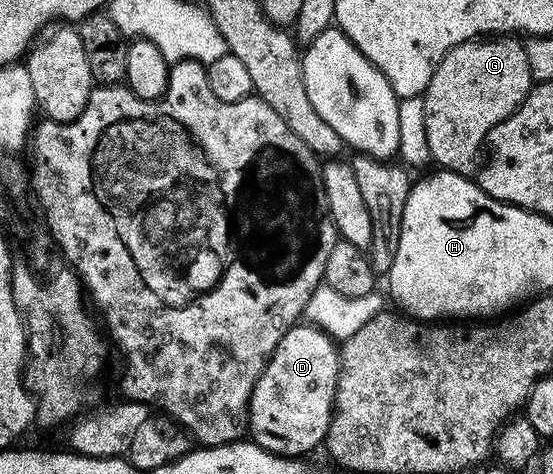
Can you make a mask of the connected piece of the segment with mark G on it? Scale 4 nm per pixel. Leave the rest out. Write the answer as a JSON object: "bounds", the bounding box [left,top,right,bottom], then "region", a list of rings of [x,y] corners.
{"bounds":[422,35,533,174],"region":[[[488,35],[456,45],[438,63],[422,94],[426,107],[426,143],[430,143],[433,162],[444,171],[471,174],[477,168],[476,156],[480,149],[482,153],[488,132],[527,99],[533,84],[523,40],[512,35]]]}

